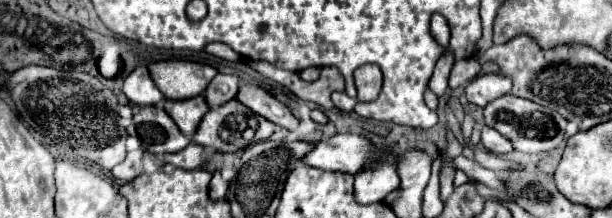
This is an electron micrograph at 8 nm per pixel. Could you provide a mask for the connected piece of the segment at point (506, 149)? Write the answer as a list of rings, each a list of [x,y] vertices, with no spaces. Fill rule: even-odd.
[[[488,126],[482,128],[482,144],[492,154],[510,154],[514,150],[510,140],[506,140],[504,136],[500,136],[496,130],[492,130]]]

